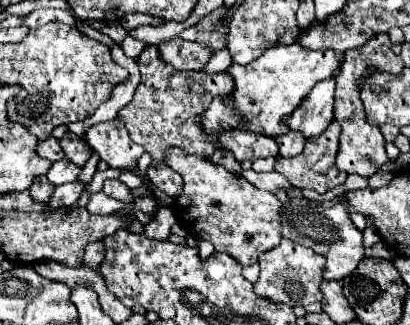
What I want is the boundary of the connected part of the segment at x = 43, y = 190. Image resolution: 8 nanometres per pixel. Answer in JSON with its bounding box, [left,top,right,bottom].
[30,176,56,202]

